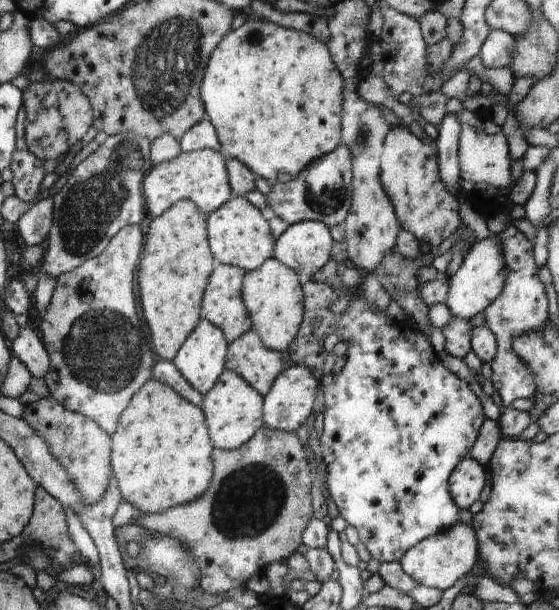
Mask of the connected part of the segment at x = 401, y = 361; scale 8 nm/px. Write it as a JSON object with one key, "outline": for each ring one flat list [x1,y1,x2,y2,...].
{"outline":[[360,294,353,296,349,302,349,310,345,310,345,314,341,316,341,324,337,328,338,340,347,340,349,348,347,348,345,365,339,372,335,374,327,374,322,379,321,386,324,390,324,419,323,432,320,437,322,468,325,470,325,482,329,496,333,498,333,502,337,505,338,514,343,516,349,526,357,529,359,540,371,554,373,560,377,562,400,562,400,558,412,549,413,546,419,544,425,538,432,537,434,534,443,530,449,530,451,526,460,522,459,507,453,502,453,496,449,492,449,476,455,470,455,466,465,457,470,456,470,450,473,448,477,440,479,429,483,424,483,408,476,394,471,392,471,388,463,380,459,380,455,374,449,372,447,368,441,364,436,349,426,335,420,330,410,327,406,320,393,322,387,316,386,310,379,310,375,306,369,306]]}

